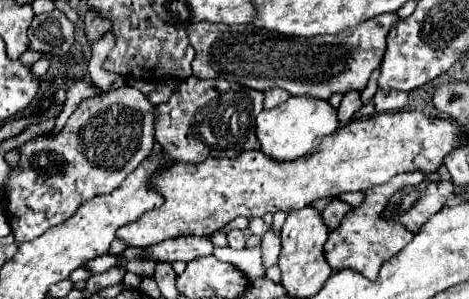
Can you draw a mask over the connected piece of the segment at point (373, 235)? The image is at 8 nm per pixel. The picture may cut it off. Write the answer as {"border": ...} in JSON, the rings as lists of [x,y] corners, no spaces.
{"border":[[[414,171],[414,173],[402,173],[396,175],[394,179],[390,179],[384,185],[374,185],[366,191],[366,201],[360,207],[350,209],[340,227],[330,231],[330,237],[326,241],[324,247],[324,257],[328,261],[328,265],[336,271],[340,269],[354,269],[360,275],[364,275],[366,279],[374,279],[378,277],[378,271],[382,267],[382,263],[386,263],[388,259],[392,259],[394,255],[398,255],[410,241],[412,241],[412,233],[408,229],[404,229],[402,225],[396,223],[388,223],[384,219],[380,219],[380,213],[384,209],[384,205],[388,203],[388,199],[402,187],[410,185],[410,183],[422,183],[426,179],[426,175],[422,171]]]}

